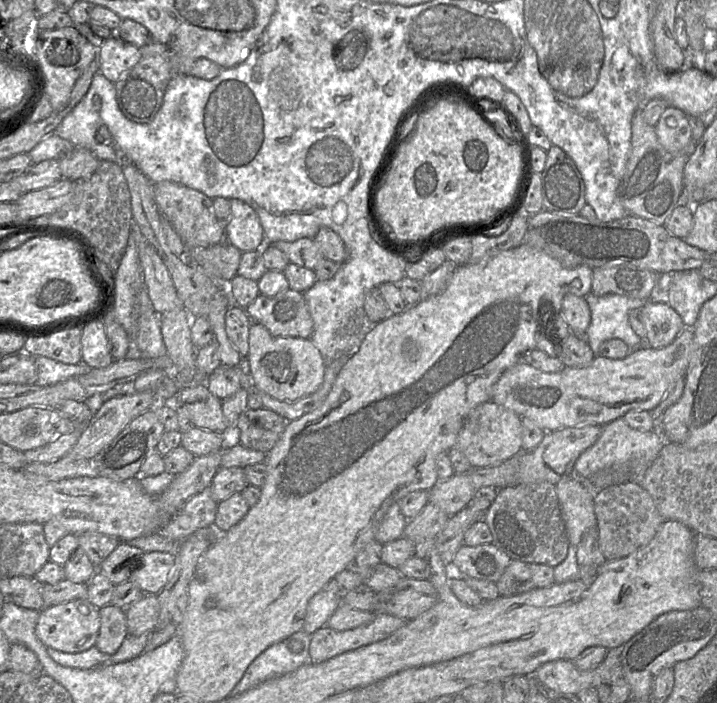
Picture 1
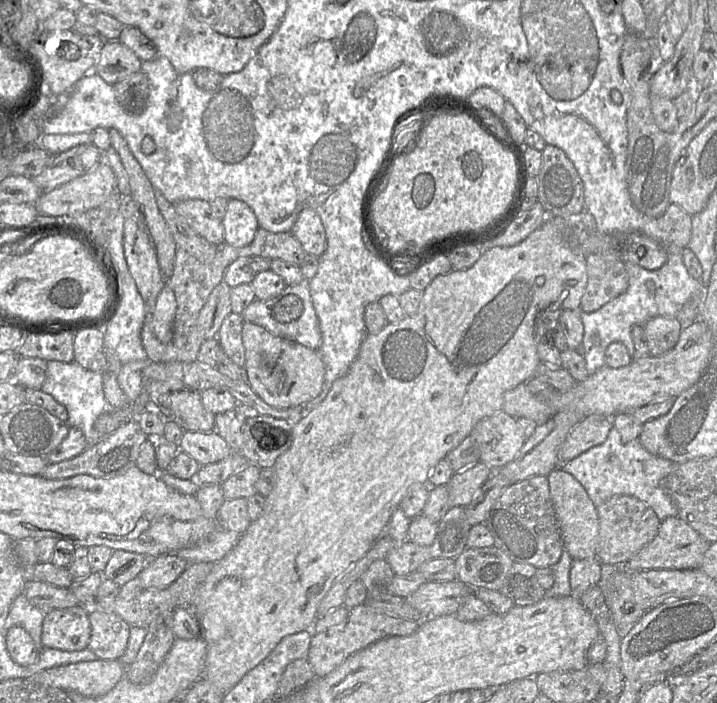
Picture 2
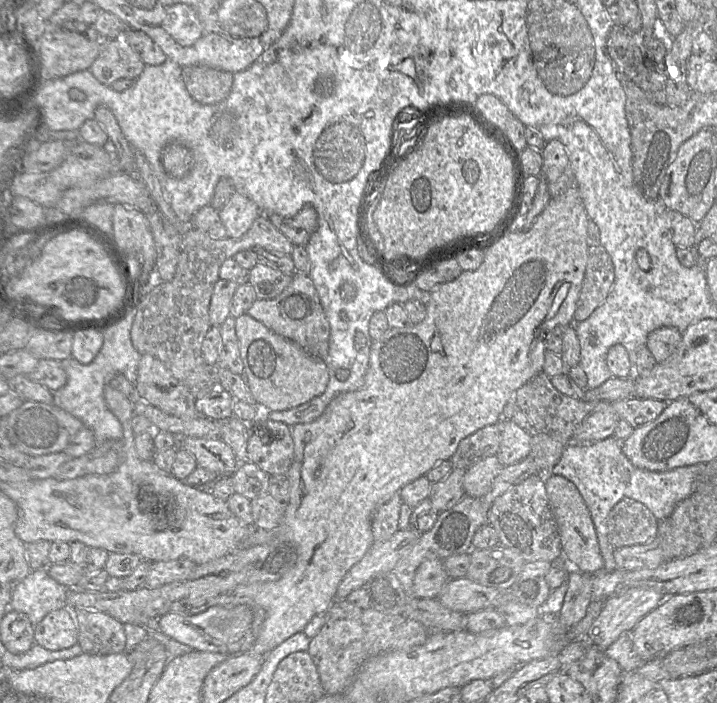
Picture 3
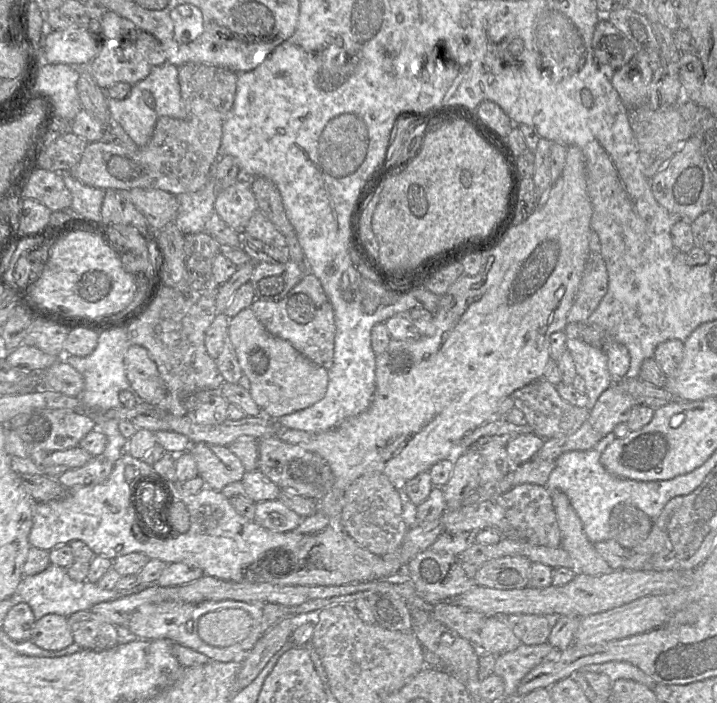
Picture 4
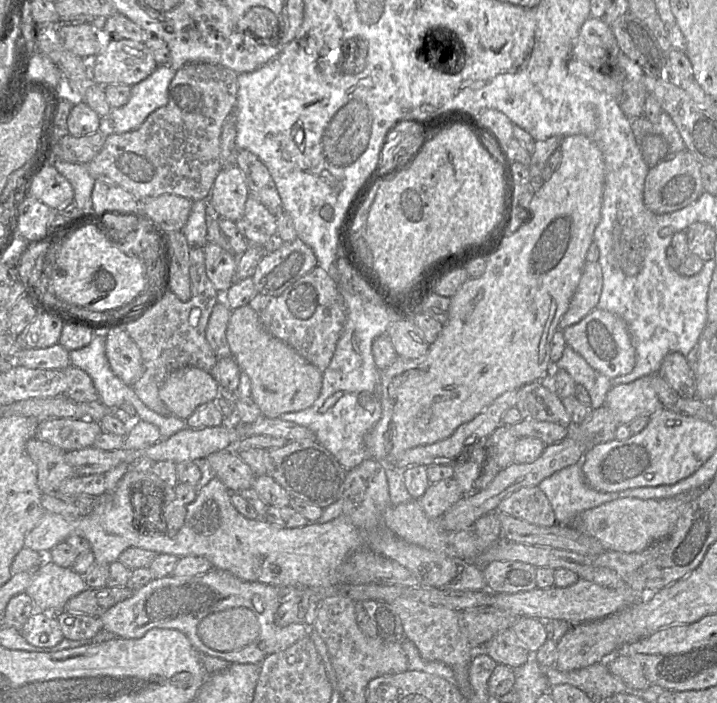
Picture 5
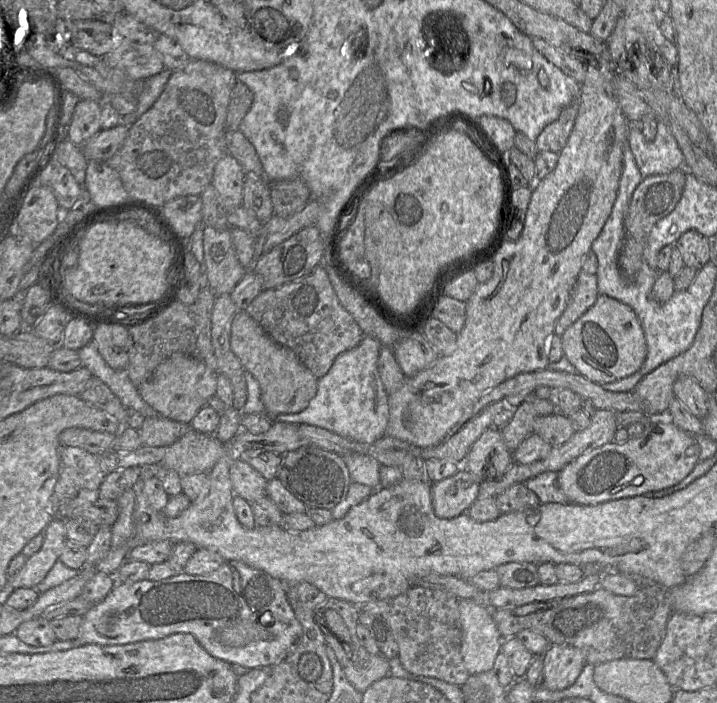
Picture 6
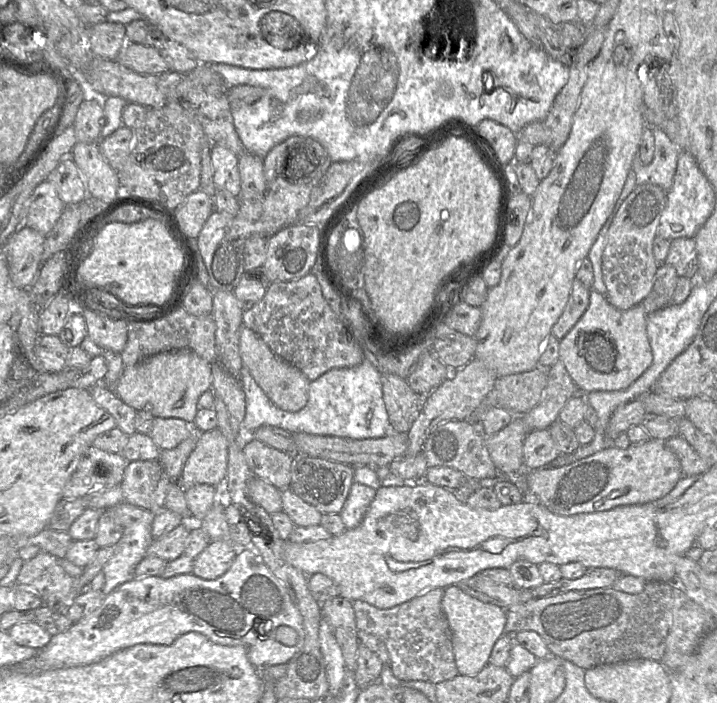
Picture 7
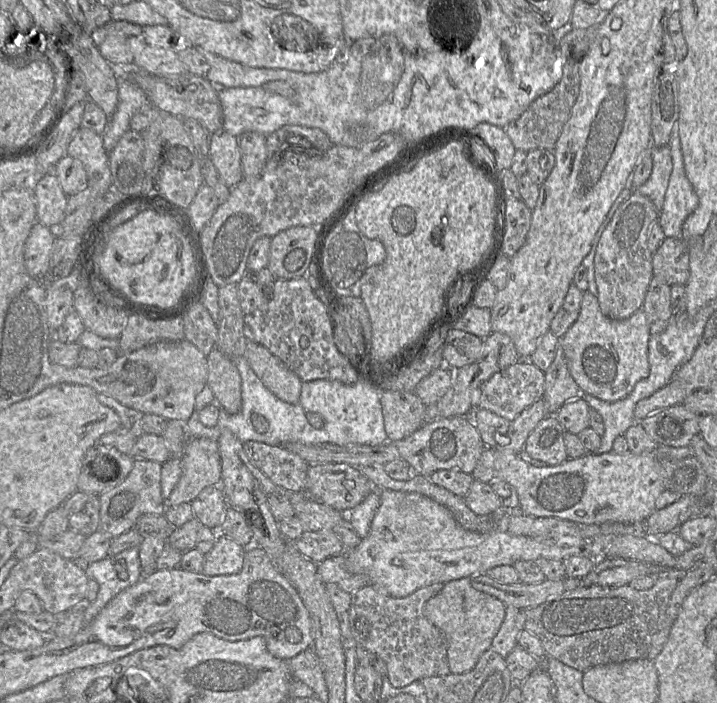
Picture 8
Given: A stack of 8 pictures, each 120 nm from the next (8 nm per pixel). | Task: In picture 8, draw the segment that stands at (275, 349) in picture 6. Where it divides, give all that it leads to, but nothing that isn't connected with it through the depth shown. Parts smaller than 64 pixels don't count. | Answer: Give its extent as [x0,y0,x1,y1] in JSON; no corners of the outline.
[244,340,302,405]

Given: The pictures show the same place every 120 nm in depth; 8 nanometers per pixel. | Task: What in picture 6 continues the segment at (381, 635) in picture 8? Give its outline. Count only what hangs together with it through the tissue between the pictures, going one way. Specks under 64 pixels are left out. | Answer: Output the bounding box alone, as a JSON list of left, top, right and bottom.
[356,585,470,687]

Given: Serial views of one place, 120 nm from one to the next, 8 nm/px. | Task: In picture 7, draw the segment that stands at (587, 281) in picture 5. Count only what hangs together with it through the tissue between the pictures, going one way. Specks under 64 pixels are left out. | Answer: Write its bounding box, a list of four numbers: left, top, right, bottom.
[551,279,590,340]

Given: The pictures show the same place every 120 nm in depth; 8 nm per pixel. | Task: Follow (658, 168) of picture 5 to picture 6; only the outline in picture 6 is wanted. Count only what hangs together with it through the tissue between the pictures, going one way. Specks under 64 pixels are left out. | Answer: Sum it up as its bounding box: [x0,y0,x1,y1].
[618,169,687,280]

